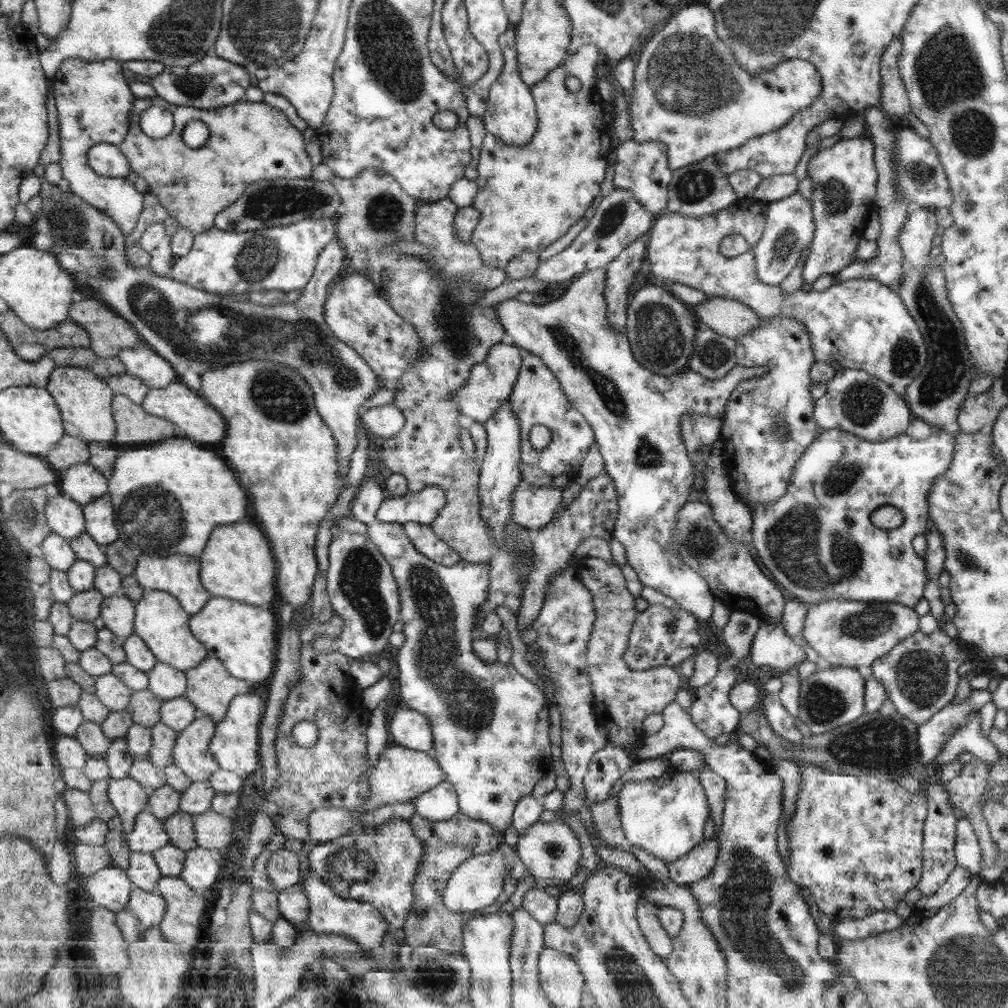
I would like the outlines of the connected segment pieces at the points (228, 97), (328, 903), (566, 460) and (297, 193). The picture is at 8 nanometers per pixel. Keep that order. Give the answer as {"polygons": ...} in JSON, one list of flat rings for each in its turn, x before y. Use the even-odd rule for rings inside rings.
{"polygons":[[[216,54,204,56,202,60,187,67,166,66,159,75,150,77,146,81,153,86,160,100,201,110,216,109,242,101,246,89,253,83,252,75,246,68]],[[310,870,308,878,304,880,304,886,309,900,307,924,309,924,309,930,312,932,347,936,362,948,370,949,380,946,385,934,391,931,391,926,379,910,376,910,371,904,338,896,330,885,324,883,320,877,314,875]],[[522,353,521,367,512,395,509,396,511,409,520,421,521,462,541,468,548,476,560,476,564,473,576,474,588,449,595,442,595,434,590,423,578,412,564,395,559,380,540,360,539,355],[536,424,547,426,552,432,552,442,542,450,536,450,529,443,528,433]],[[274,179,250,184,241,197,221,210,214,227,228,232,242,233,274,226,288,226,302,218,331,218,341,211,342,201,330,181,311,179]]]}

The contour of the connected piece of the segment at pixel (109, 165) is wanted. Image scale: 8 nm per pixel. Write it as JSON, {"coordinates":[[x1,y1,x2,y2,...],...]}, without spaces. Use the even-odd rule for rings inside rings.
{"coordinates":[[96,144,88,152,88,164,99,176,116,179,126,178,131,171,128,159,112,144]]}

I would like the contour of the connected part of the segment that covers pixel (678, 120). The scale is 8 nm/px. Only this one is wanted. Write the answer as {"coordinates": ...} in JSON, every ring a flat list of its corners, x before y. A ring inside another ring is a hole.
{"coordinates":[[707,6,682,8,664,22,663,28,651,36,640,52,632,94,628,96,628,110,634,142,646,144,650,141,665,146,670,171,739,148,754,136,776,132,788,124,796,112,810,108,820,96,821,76,808,60,788,59,770,71,760,74,746,72,718,40,714,15]]}

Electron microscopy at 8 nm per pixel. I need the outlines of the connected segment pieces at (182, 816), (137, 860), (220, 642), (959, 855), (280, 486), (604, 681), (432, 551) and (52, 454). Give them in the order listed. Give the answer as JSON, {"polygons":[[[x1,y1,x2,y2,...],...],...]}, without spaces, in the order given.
{"polygons":[[[178,809,174,814,162,820,169,843,180,850,189,851,197,847,193,815]],[[129,852,129,868,125,871,134,886,146,892,155,892,162,874,151,853]],[[211,597,208,603,190,618,190,631,207,649,208,657,222,662,226,671,237,679,257,684,271,677,275,668,279,630,275,628,273,611,267,607,256,607,236,600]],[[967,816,958,819,956,836,955,857,957,866,968,870,971,877,979,875,980,868,982,868,981,848]],[[245,360,244,362,233,362,222,368,208,369,201,374,202,388,200,395,212,408,215,408,226,420,226,438,222,440,222,454,224,458,230,462,230,466,242,474,248,476,248,482,252,484,252,488,248,488,252,500,254,500,254,512,260,518,262,526,264,526,265,537,268,539,269,548,273,552,277,564,277,577,275,578,275,586,278,596,282,602,288,603,293,611,302,611,311,596,312,588,315,583,315,576,318,573,318,563,316,562,316,554,314,553,314,544,316,544,316,534,318,534,318,526,324,516,329,514,332,505,337,501,338,495,342,488,346,486,346,480,339,476,339,454,337,451,336,439,328,425,322,420,315,407,314,393,312,387,302,376,293,368,288,368,283,364,276,364,271,360]],[[583,557,577,570,584,587,592,593,594,604,594,625,586,647,587,675,593,692,593,711,608,734,608,741,621,749,639,748,645,740,643,722,648,715,660,714,671,702,677,692,684,687,685,681,676,669,657,667,640,671,630,669,624,663,624,654,628,649,629,637,639,613,635,608,634,596,627,590,622,569,601,558]],[[412,521,404,523,403,529,408,535,410,542,416,547,416,550,430,560,438,564,452,566,461,559,460,555,453,548,450,548,448,544,442,542,434,534,430,526]],[[65,434,43,457,59,474,73,464,88,463,89,456,87,441]]]}

